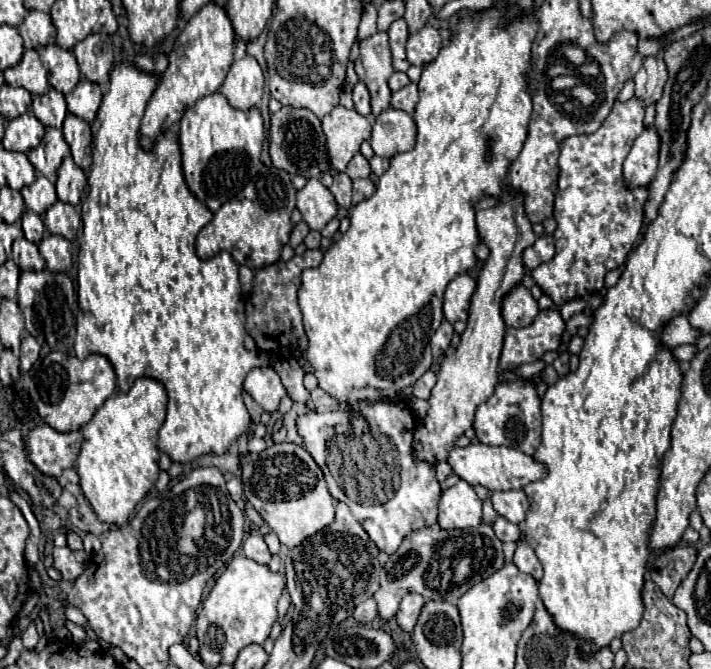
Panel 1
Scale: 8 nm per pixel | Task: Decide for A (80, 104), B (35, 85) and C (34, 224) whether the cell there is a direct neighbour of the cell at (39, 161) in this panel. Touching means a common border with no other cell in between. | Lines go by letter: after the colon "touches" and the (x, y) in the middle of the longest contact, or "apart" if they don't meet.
A: apart
B: apart
C: apart

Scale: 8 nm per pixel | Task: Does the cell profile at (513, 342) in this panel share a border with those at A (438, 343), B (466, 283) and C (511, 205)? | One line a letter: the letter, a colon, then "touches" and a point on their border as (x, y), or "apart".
A: apart
B: apart
C: touches (501, 348)

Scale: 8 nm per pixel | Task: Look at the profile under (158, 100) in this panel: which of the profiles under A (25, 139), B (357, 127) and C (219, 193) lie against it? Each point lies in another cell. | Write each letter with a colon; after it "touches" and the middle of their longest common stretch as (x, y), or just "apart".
A: apart
B: apart
C: touches (194, 104)

